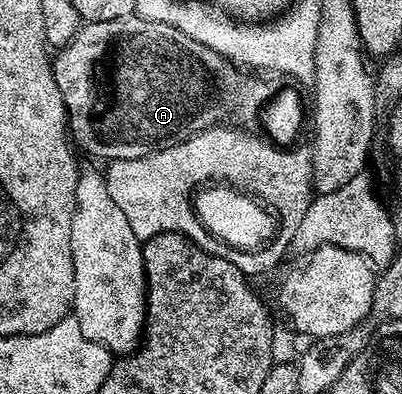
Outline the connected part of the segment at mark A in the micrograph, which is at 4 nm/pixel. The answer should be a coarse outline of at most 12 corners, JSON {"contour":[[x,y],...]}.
{"contour":[[163,21],[99,23],[119,45],[99,159],[179,145],[231,109],[264,104],[290,146],[297,90],[259,77]]}

